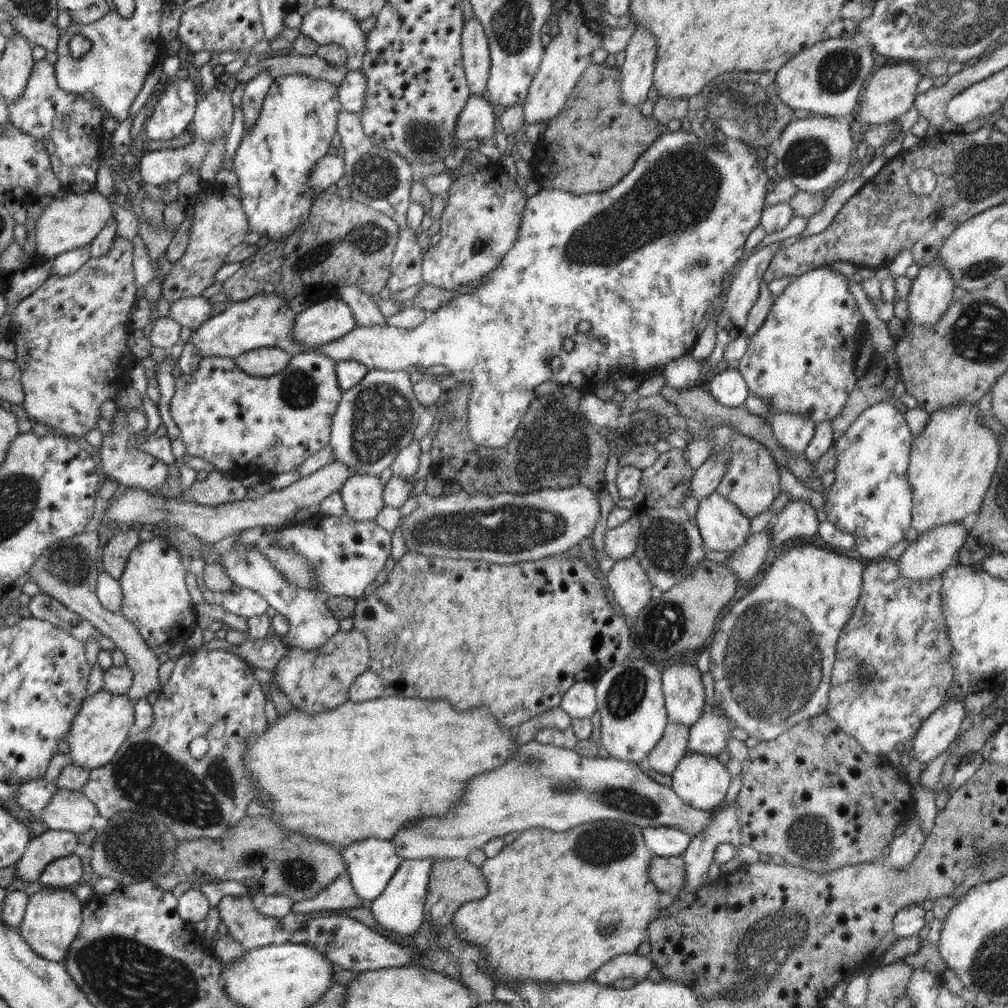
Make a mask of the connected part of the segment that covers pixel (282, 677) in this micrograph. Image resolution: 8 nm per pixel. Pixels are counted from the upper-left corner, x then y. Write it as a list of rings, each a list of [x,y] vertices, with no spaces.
[[[339,630],[328,642],[315,649],[287,646],[284,656],[275,664],[274,673],[278,688],[298,710],[316,714],[332,710],[349,699],[352,683],[369,669],[369,643],[358,630]]]

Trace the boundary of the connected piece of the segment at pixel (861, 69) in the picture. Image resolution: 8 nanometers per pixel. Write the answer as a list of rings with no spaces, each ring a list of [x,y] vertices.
[[[862,37],[832,38],[802,50],[778,69],[778,97],[790,108],[802,108],[816,115],[849,119],[862,97],[862,90],[872,75],[874,66],[872,44]]]

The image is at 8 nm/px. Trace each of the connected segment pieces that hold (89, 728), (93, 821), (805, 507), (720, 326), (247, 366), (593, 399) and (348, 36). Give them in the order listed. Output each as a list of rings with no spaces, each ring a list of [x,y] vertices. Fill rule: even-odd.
[[[102,689],[85,697],[66,738],[71,749],[70,762],[88,770],[107,765],[130,736],[134,721],[133,704],[127,695],[112,694]]]
[[[59,788],[38,815],[52,830],[69,830],[79,835],[102,828],[96,805],[81,790]]]
[[[806,500],[790,501],[789,504],[781,511],[777,512],[772,521],[772,528],[770,529],[772,546],[780,546],[780,544],[791,544],[794,540],[799,540],[800,543],[811,542],[819,530],[819,521],[815,509],[806,502]]]
[[[774,242],[768,247],[760,249],[759,252],[754,253],[751,257],[748,257],[748,259],[743,262],[740,270],[736,272],[733,281],[730,283],[730,288],[728,288],[728,298],[726,298],[726,302],[723,305],[723,309],[718,319],[714,321],[715,333],[717,336],[716,346],[709,357],[700,360],[705,362],[707,366],[712,366],[712,368],[714,368],[716,364],[723,359],[726,346],[728,346],[732,340],[738,338],[740,334],[743,334],[749,310],[759,298],[760,285],[763,282],[763,276],[769,265],[769,260],[774,258],[774,253],[780,248],[780,245],[778,244],[779,242]]]
[[[260,347],[242,353],[234,359],[236,366],[246,374],[269,377],[279,373],[291,359],[291,355],[276,347]]]
[[[593,392],[586,394],[580,401],[580,412],[582,416],[594,426],[604,430],[612,430],[618,426],[618,416],[620,415],[620,404],[612,399],[598,398]]]
[[[334,6],[314,7],[308,14],[304,14],[304,21],[299,32],[310,38],[314,43],[319,46],[326,46],[326,44],[336,44],[342,46],[347,53],[346,68],[348,70],[360,70],[362,67],[362,57],[366,51],[366,33],[362,32],[358,21],[354,20],[348,12],[338,10]]]

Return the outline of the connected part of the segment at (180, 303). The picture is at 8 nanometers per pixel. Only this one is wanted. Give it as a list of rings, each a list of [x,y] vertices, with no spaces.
[[[202,296],[182,298],[170,304],[169,317],[181,326],[188,326],[192,331],[209,319],[213,309],[213,305],[208,303],[208,299]]]

